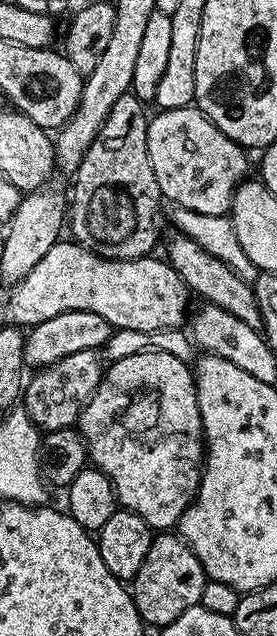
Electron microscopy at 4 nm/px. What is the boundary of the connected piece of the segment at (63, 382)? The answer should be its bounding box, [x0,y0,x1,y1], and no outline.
[22,351,106,432]

